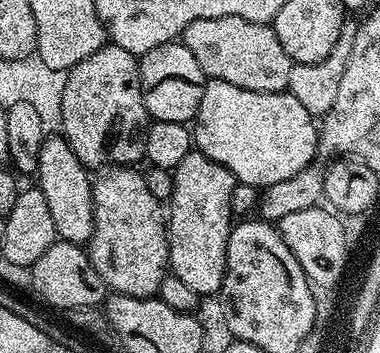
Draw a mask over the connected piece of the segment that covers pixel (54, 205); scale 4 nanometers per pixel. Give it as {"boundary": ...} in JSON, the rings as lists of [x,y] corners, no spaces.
{"boundary":[[[45,135],[42,150],[38,154],[38,170],[34,180],[42,190],[42,194],[46,194],[46,202],[50,205],[50,214],[54,218],[54,230],[57,237],[71,244],[84,246],[94,234],[93,181],[90,179],[89,169],[84,167],[78,154],[70,150],[63,135],[55,135]]]}

